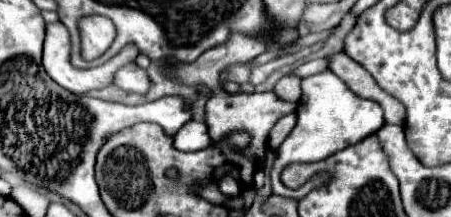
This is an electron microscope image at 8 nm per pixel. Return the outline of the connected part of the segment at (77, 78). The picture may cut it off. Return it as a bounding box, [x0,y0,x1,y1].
[42,22,138,94]

